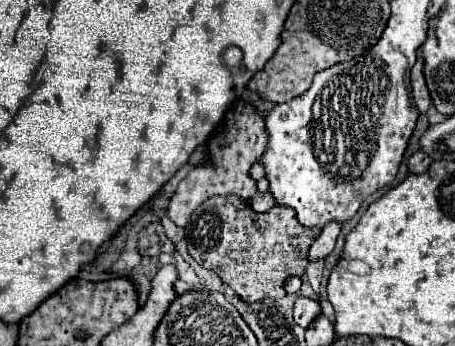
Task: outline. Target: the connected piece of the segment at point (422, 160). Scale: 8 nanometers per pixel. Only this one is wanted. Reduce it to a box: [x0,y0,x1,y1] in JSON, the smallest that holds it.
[407,150,429,174]

